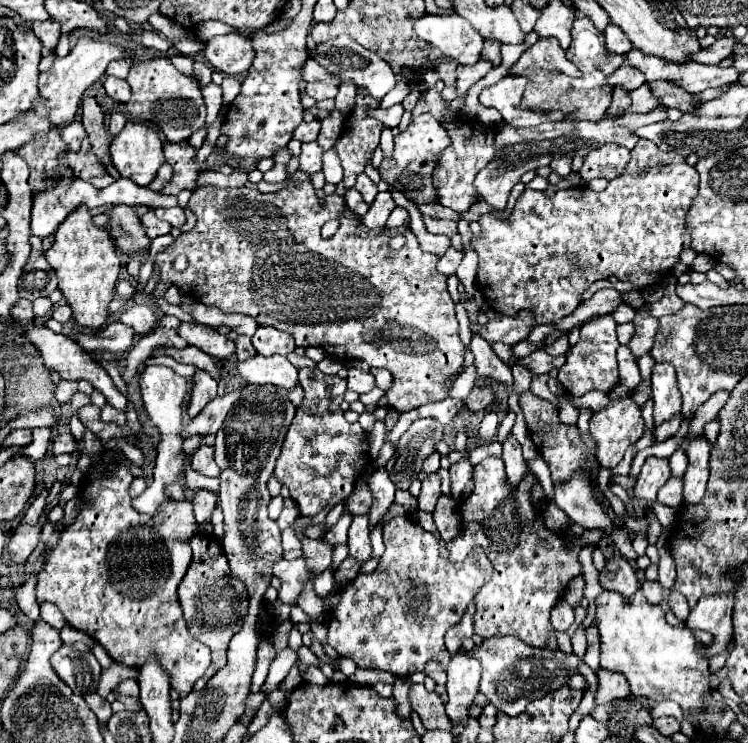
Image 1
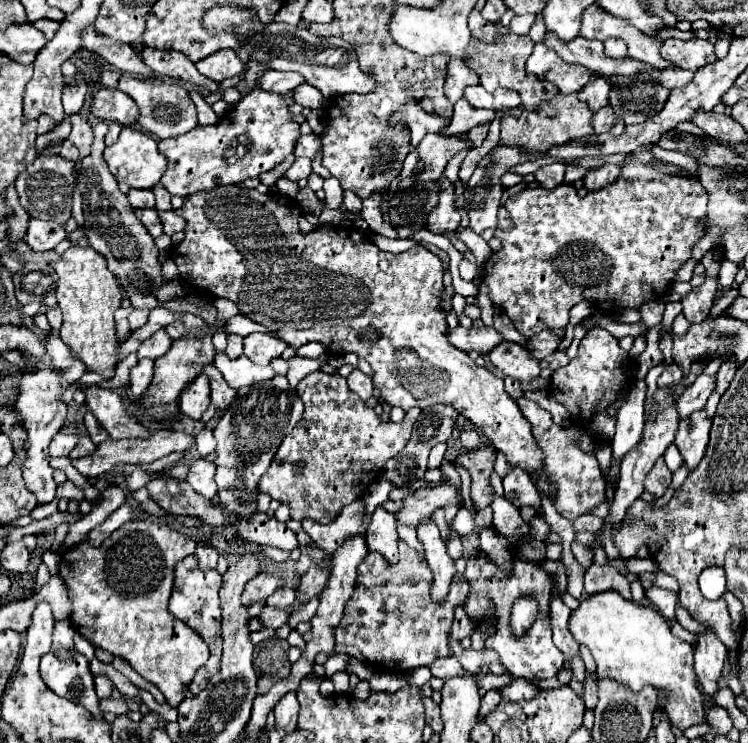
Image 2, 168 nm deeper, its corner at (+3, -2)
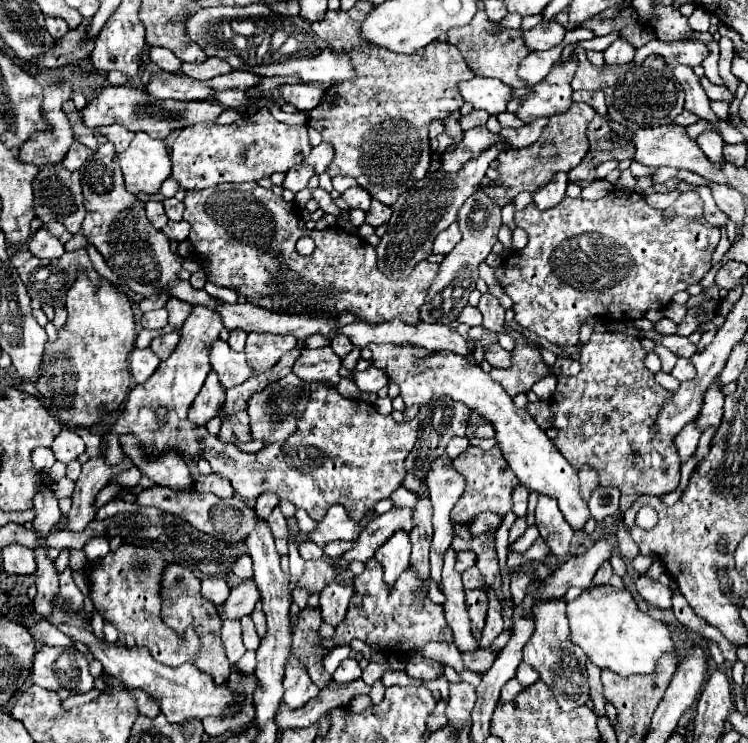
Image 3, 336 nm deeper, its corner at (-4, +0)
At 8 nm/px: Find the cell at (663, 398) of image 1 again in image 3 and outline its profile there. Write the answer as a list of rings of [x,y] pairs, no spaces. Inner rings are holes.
[[[678,359],[672,375],[674,375],[678,381],[688,381],[688,379],[692,379],[692,377],[696,375],[696,369],[694,369],[694,365],[692,365],[690,359]]]

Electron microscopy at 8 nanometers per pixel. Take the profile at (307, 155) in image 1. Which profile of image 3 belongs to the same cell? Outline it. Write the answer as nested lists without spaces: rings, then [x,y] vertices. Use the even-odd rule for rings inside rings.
[[[300,165],[300,167],[290,169],[286,173],[286,179],[284,179],[282,187],[290,189],[292,193],[298,193],[298,191],[302,191],[308,185],[308,181],[310,181],[312,175],[314,175],[314,169],[310,165]]]

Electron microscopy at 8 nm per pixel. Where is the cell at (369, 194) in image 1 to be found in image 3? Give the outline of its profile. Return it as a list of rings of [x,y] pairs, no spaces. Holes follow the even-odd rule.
[[[372,199],[370,209],[366,211],[366,223],[370,227],[380,227],[380,225],[384,225],[388,221],[390,221],[390,207],[380,203],[380,201],[376,201],[376,199]]]

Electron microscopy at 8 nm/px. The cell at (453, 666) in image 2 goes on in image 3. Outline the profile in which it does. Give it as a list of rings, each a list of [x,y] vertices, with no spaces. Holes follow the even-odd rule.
[[[478,647],[476,653],[464,653],[464,665],[476,673],[486,673],[492,667],[494,659],[496,659],[496,653],[490,647],[486,649]]]

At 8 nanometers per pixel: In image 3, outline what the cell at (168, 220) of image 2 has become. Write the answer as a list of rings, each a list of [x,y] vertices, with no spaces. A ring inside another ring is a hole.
[[[168,221],[166,223],[166,227],[162,229],[164,233],[166,233],[166,237],[168,239],[172,239],[172,241],[186,241],[188,239],[188,233],[190,233],[190,223],[186,223],[186,221],[178,221],[178,223],[174,223],[174,221]]]

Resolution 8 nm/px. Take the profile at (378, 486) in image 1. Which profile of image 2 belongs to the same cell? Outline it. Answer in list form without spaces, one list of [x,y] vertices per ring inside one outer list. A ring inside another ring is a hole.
[[[381,505],[373,511],[371,523],[367,529],[367,547],[369,551],[381,553],[387,563],[397,563],[399,553],[397,553],[397,529],[395,529],[395,515],[385,511]]]

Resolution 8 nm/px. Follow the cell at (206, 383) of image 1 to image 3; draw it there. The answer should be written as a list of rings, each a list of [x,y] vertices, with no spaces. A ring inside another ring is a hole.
[[[210,371],[202,391],[198,393],[198,397],[194,399],[188,411],[188,419],[196,425],[206,425],[210,419],[218,415],[222,403],[224,403],[224,387],[220,385],[216,373]]]

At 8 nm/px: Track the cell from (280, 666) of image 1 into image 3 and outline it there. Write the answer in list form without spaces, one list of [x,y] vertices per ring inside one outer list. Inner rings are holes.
[[[376,559],[366,561],[364,573],[360,573],[354,581],[354,595],[346,619],[336,627],[336,645],[348,645],[352,639],[360,639],[390,653],[408,655],[430,641],[452,641],[452,629],[448,629],[448,623],[442,617],[440,605],[434,605],[428,597],[418,599],[414,595],[420,581],[412,569],[406,569],[392,589],[382,581],[382,573],[382,565]]]

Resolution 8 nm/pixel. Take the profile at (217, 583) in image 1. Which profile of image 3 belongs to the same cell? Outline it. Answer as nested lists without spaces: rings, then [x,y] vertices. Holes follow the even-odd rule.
[[[166,565],[160,579],[160,595],[162,595],[162,621],[172,627],[178,635],[184,635],[188,627],[192,627],[202,643],[202,661],[200,671],[212,675],[216,685],[224,685],[230,675],[230,661],[226,657],[222,639],[220,639],[220,617],[216,615],[216,605],[200,595],[200,581],[182,565]]]

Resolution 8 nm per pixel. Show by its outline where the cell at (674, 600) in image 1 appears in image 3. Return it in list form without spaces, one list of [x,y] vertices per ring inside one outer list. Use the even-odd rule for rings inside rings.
[[[640,575],[636,579],[636,589],[640,597],[650,605],[658,609],[670,609],[672,607],[672,593],[668,587],[664,587],[660,581],[654,581],[650,577]]]

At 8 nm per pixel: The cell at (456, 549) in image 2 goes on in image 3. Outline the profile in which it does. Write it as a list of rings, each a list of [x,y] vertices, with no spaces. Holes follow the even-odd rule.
[[[460,551],[454,569],[456,569],[458,573],[464,573],[464,571],[470,569],[474,563],[476,563],[476,553],[474,553],[474,551]]]

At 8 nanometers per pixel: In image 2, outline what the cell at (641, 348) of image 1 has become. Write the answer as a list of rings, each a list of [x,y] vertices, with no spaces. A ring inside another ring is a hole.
[[[663,301],[645,303],[645,307],[639,309],[639,313],[641,313],[641,323],[645,323],[645,329],[647,329],[647,331],[661,323],[663,311],[665,311],[665,303],[663,303]]]

